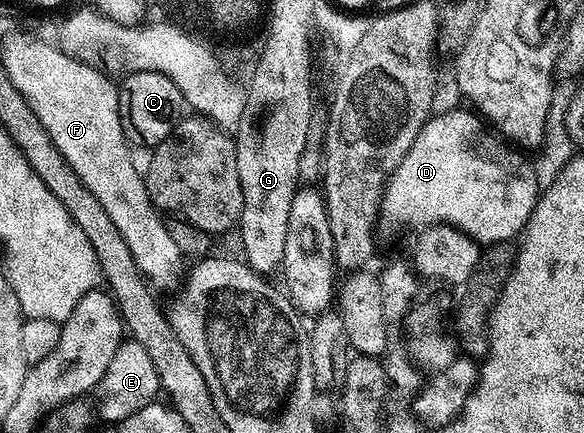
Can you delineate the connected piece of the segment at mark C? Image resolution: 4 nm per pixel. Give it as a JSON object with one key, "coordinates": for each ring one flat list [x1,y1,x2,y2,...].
{"coordinates":[[133,72,118,84,118,110,124,135,133,145,145,144,148,150,157,148,176,129,186,115,182,90,161,72]]}

